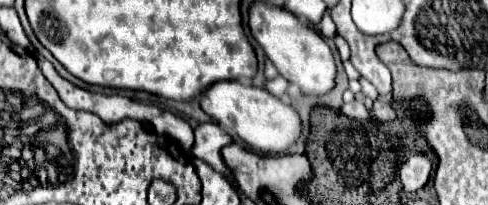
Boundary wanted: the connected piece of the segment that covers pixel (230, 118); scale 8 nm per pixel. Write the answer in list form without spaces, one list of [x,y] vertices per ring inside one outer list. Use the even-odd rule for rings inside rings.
[[[225,80],[209,86],[201,96],[201,108],[231,136],[241,138],[251,150],[265,156],[287,152],[301,136],[301,118],[293,106],[283,104],[265,88],[245,86],[237,80]]]

